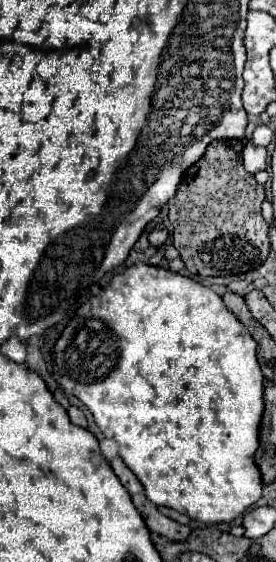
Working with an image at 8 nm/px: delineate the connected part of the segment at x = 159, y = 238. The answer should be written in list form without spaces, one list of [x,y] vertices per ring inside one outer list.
[[[158,224],[150,234],[148,234],[148,240],[150,240],[150,244],[152,246],[162,246],[164,242],[166,242],[166,238],[168,238],[168,230],[166,230],[166,226],[164,224]]]

